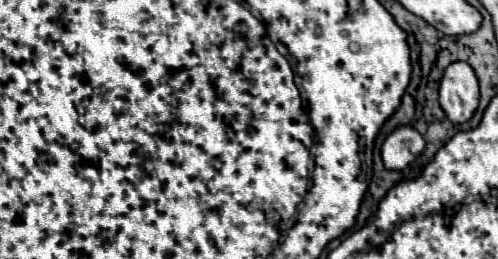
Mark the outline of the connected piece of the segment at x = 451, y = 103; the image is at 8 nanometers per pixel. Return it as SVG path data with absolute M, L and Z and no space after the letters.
M464 61L452 63L440 81L440 105L446 117L456 125L466 123L476 113L478 101L480 87L474 69Z

